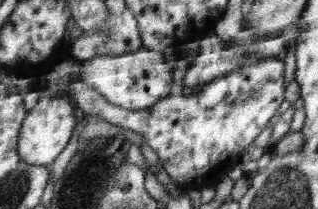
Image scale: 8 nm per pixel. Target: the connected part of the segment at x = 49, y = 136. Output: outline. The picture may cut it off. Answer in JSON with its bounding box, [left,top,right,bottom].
[17,88,75,166]

